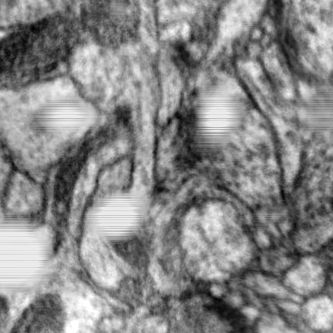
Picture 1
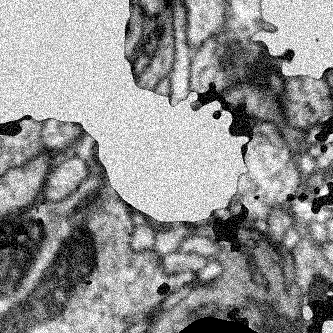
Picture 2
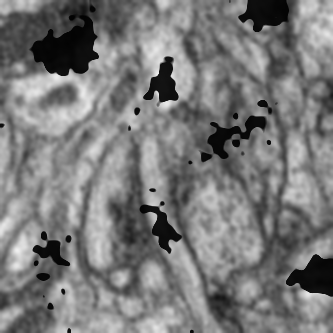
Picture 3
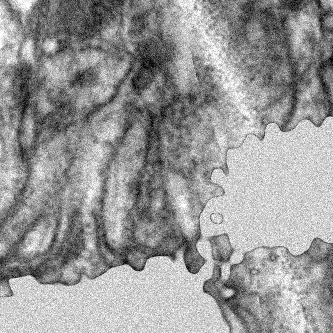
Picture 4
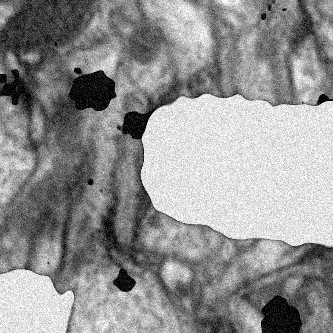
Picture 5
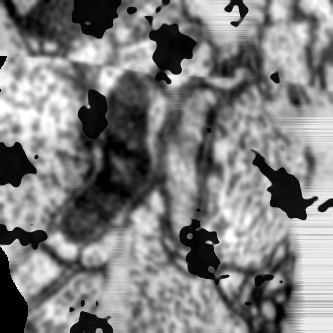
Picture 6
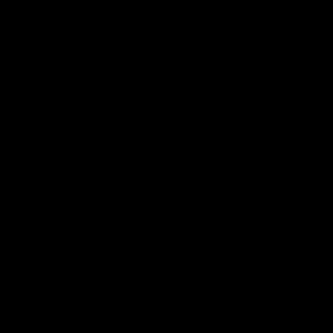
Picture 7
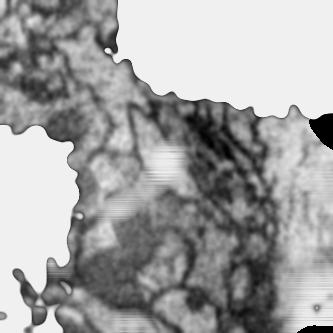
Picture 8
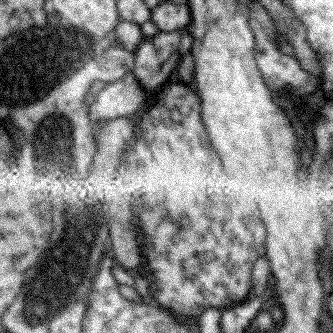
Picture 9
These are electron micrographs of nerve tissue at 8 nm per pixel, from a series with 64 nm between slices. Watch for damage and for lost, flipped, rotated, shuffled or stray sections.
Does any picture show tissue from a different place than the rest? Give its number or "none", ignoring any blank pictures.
8

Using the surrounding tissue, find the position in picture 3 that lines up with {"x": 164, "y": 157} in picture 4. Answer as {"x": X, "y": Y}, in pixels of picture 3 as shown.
{"x": 145, "y": 177}

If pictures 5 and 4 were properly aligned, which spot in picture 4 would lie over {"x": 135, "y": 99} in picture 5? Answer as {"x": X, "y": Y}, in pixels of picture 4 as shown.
{"x": 135, "y": 107}

